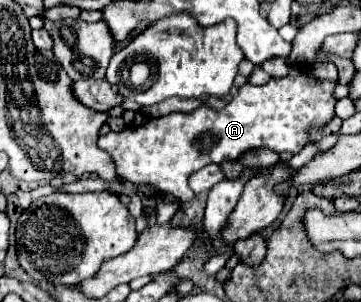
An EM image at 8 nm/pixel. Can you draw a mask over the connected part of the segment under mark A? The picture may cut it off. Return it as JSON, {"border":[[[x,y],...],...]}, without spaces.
{"border":[[[293,67],[283,79],[269,79],[261,87],[243,85],[227,107],[211,109],[197,107],[191,113],[169,113],[157,119],[147,119],[139,127],[109,131],[99,137],[99,149],[113,157],[117,177],[133,185],[147,185],[157,193],[171,193],[181,203],[193,201],[195,193],[187,185],[191,173],[197,173],[209,163],[235,161],[243,153],[259,147],[269,147],[277,153],[299,153],[309,143],[307,129],[323,125],[335,117],[333,81],[317,81],[305,69]]]}

